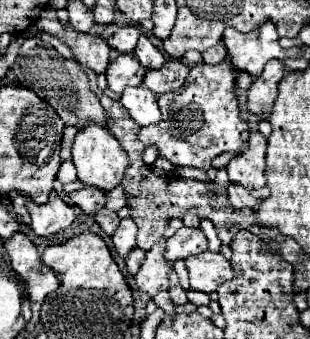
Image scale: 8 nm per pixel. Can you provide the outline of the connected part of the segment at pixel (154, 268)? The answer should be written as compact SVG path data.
M162 238L160 242L156 242L156 246L152 250L146 252L146 260L134 278L136 286L142 292L146 292L150 298L154 298L162 290L168 290L168 286L170 286L166 276L172 270L172 266L168 262L164 262L164 258L162 258L164 246L166 246L166 240Z

